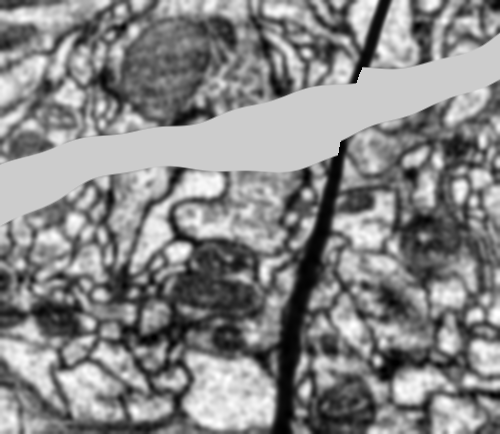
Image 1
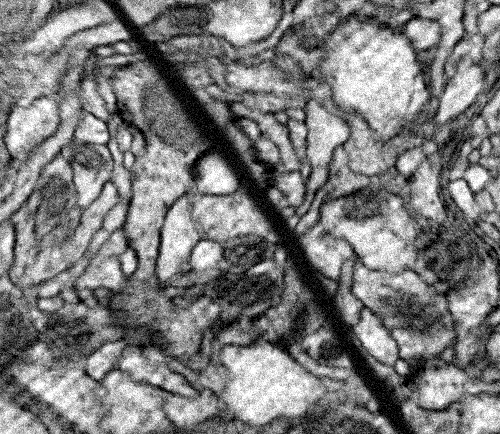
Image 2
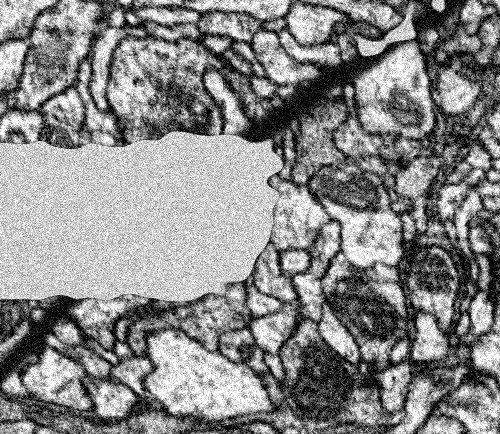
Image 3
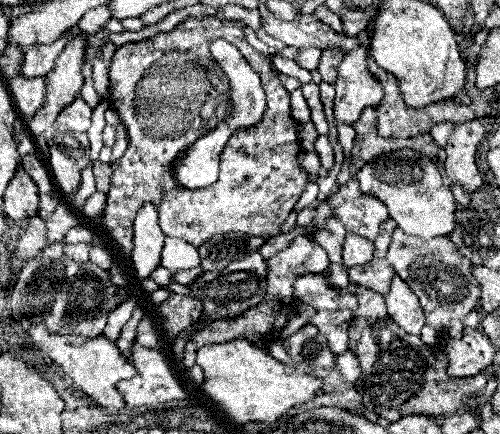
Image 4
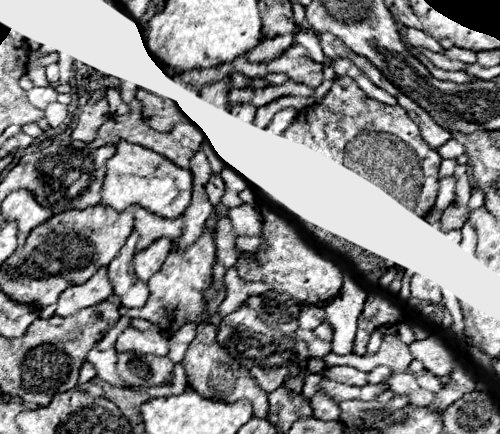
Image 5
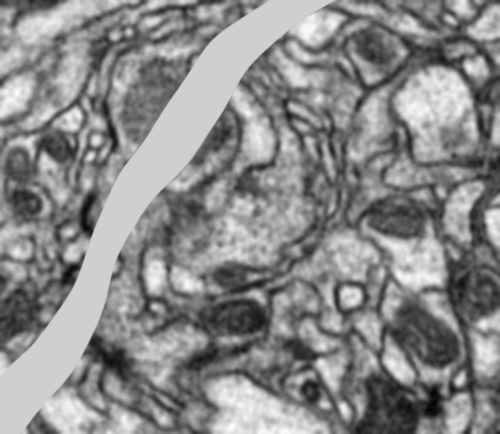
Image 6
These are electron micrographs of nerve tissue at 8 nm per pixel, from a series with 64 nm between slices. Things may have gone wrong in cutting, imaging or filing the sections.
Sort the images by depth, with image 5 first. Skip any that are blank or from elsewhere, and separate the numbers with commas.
5, 1, 2, 4, 6, 3

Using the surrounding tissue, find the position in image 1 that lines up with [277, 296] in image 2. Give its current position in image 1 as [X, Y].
[260, 308]

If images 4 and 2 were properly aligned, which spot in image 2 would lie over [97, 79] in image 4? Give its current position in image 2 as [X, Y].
[103, 97]

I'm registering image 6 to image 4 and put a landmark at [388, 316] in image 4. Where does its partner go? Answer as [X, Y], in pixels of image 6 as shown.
[381, 369]

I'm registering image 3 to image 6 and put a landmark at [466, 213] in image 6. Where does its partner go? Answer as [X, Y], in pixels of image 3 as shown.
[420, 190]

